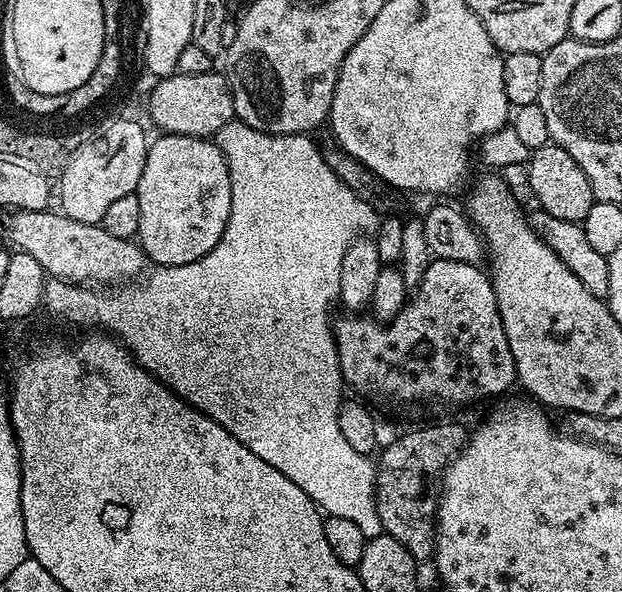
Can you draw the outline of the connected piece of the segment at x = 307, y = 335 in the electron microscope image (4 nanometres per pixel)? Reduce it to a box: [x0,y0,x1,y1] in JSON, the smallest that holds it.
[43,119,383,539]

